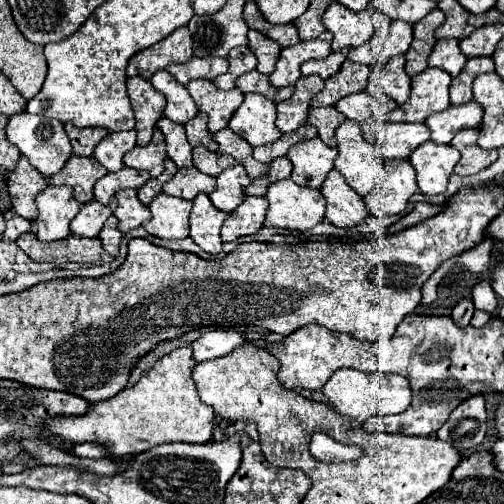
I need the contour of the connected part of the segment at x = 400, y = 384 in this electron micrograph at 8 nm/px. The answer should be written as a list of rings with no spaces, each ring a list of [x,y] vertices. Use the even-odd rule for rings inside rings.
[[[338,369],[332,373],[328,383],[322,387],[328,405],[350,419],[350,427],[362,427],[366,419],[374,415],[400,413],[410,405],[410,385],[408,379],[394,373],[362,373],[356,369]]]

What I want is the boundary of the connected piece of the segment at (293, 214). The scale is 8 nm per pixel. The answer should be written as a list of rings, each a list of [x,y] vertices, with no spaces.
[[[292,179],[276,181],[268,187],[270,201],[266,221],[272,227],[306,231],[324,219],[326,201],[318,189],[296,185]]]

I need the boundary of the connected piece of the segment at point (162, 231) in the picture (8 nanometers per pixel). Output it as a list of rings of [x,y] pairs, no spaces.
[[[160,193],[148,205],[152,211],[152,219],[142,227],[160,239],[184,239],[188,237],[188,215],[192,211],[192,201],[170,197]]]

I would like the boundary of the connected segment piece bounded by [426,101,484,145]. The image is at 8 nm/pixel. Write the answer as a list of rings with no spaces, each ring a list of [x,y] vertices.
[[[470,101],[466,105],[450,105],[446,111],[430,115],[426,119],[426,125],[432,131],[434,143],[448,145],[458,131],[478,127],[482,123],[482,115],[484,115],[482,105]]]

